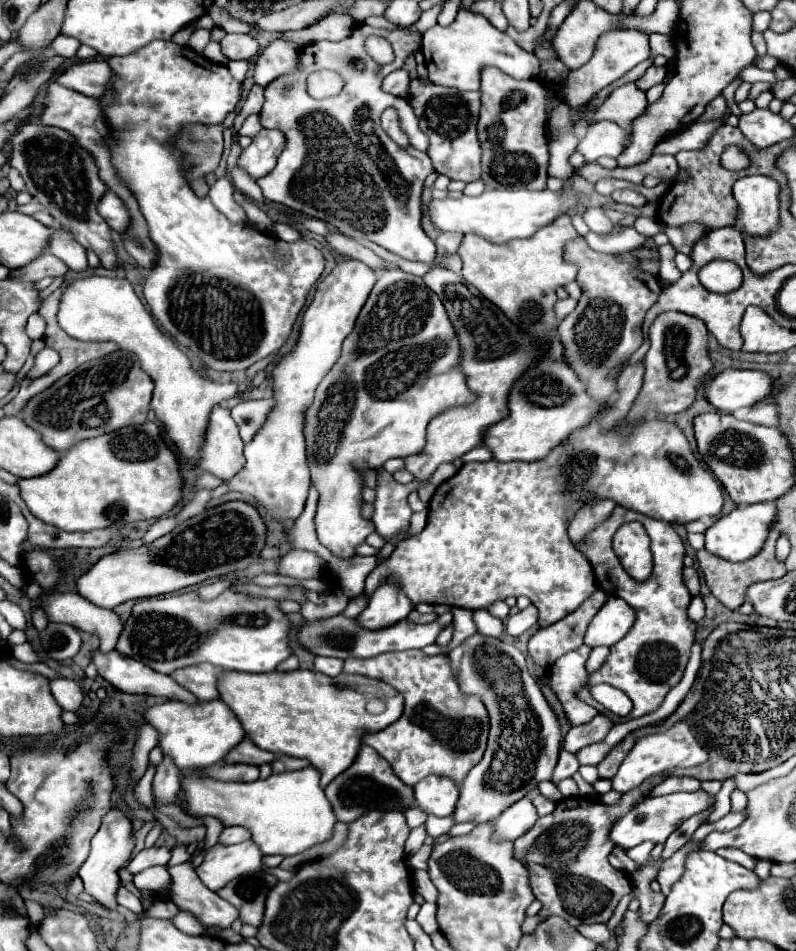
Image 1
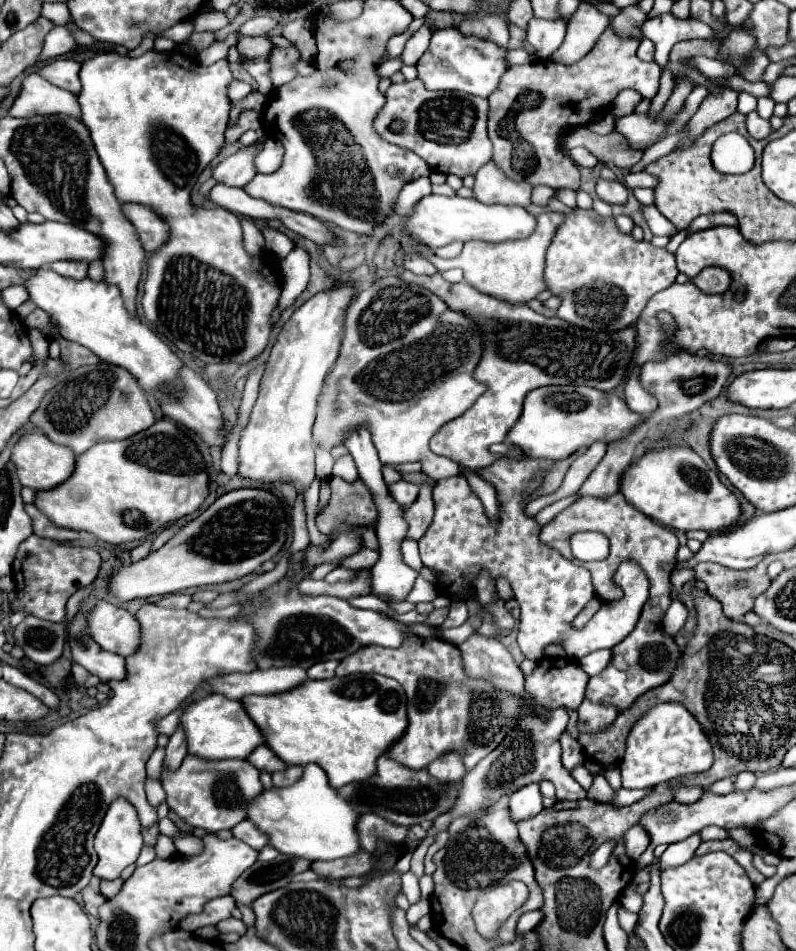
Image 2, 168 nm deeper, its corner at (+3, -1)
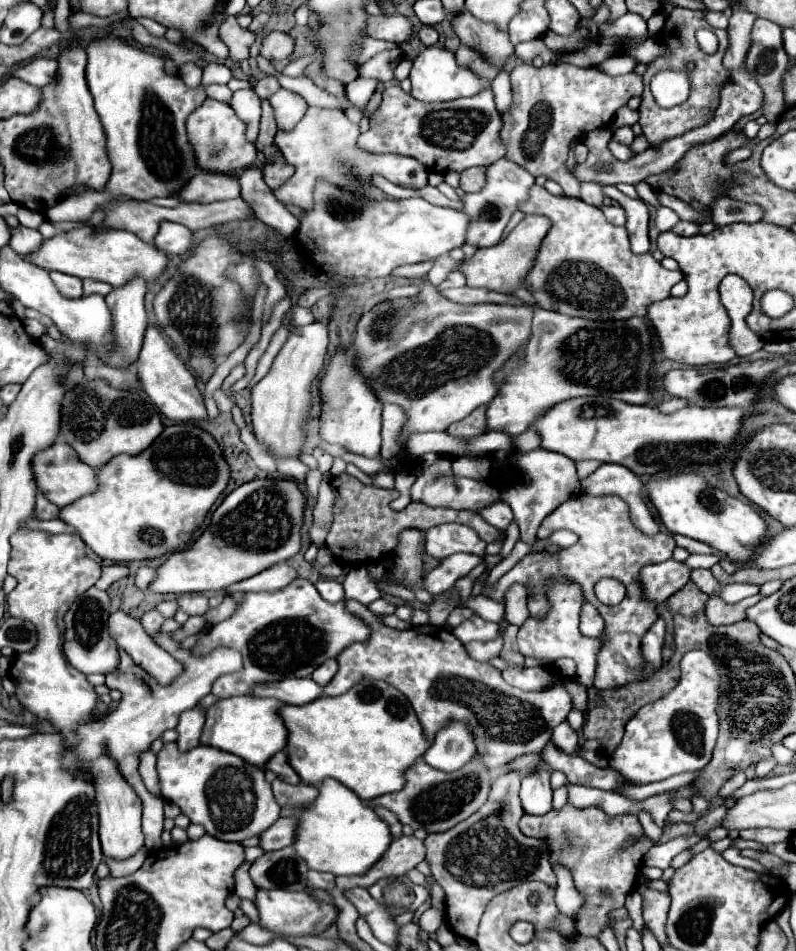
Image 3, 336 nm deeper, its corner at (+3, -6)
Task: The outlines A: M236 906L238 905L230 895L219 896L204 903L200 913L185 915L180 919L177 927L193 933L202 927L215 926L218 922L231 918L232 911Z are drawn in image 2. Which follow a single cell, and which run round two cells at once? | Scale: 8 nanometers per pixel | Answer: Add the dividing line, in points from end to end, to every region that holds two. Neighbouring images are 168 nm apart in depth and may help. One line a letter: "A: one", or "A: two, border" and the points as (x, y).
A: one

